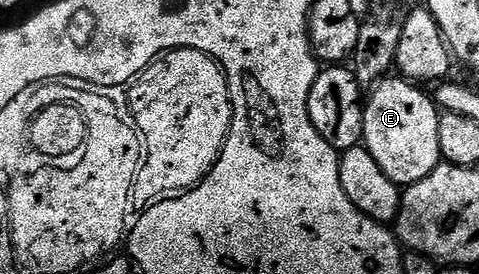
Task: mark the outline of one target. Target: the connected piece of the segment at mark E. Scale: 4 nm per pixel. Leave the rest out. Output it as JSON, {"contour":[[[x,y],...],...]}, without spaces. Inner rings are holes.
{"contour":[[[390,75],[373,86],[365,101],[364,148],[398,187],[414,185],[442,164],[439,112],[432,96],[412,81]]]}

